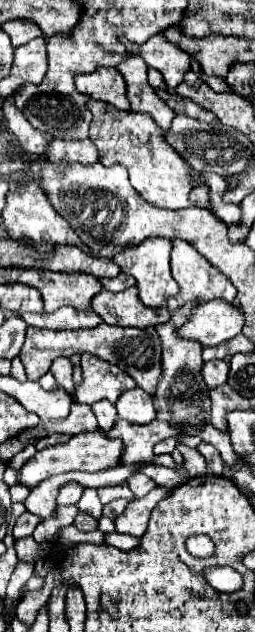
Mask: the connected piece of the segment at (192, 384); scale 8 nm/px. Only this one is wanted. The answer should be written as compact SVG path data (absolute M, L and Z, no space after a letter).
M187 302L187 306L181 306L179 310L175 310L171 314L171 320L167 324L159 324L155 330L163 342L163 378L157 386L157 394L155 394L155 406L157 406L157 414L163 420L172 420L173 423L187 423L189 422L189 430L191 434L205 434L201 440L213 444L223 462L227 464L227 468L235 468L239 462L239 458L235 456L229 436L227 432L217 430L215 426L211 426L211 400L209 400L209 388L203 382L203 378L199 378L199 370L203 368L203 346L199 346L199 342L191 342L191 340L183 340L175 334L175 330L179 330L179 326L183 326L183 322L187 322L187 318L191 316L191 310L195 310L199 306L199 302Z

